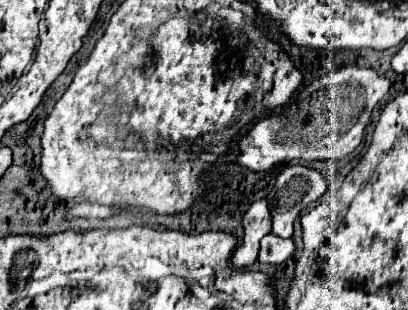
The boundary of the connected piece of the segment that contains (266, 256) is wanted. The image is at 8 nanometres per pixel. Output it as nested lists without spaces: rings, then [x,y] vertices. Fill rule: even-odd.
[[[268,234],[262,238],[262,248],[258,254],[258,260],[264,264],[282,264],[288,258],[292,258],[296,252],[296,244],[292,238],[278,238],[276,234]]]

